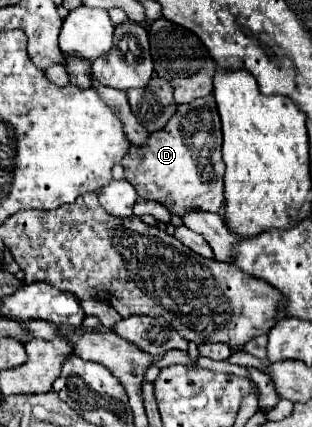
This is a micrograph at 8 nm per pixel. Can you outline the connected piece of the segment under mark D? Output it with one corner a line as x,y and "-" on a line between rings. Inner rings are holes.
205,96
177,106
175,116
163,130
149,134
143,146
131,144
121,166
125,168
125,180
135,186
141,198
161,202
175,216
187,210
219,212
223,204
225,162
221,158
221,120
215,98
-
183,126
197,126
197,132
189,132
185,142

